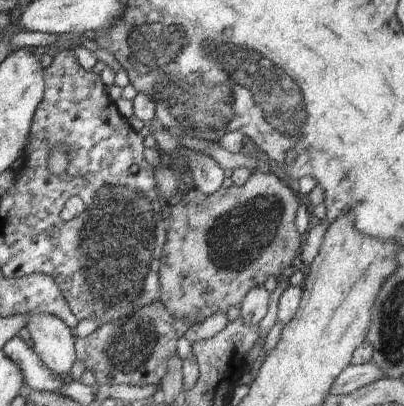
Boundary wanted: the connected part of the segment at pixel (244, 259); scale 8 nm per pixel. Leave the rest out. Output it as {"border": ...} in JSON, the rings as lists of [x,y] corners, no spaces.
{"border":[[[253,172],[247,178],[247,181],[241,186],[232,185],[229,188],[221,186],[215,193],[205,195],[201,190],[194,187],[186,192],[179,203],[173,209],[171,217],[166,222],[166,242],[162,249],[160,266],[158,269],[160,279],[160,301],[166,307],[166,310],[179,319],[191,318],[194,323],[200,323],[216,311],[227,313],[227,310],[234,305],[239,305],[243,301],[247,292],[255,286],[263,286],[267,277],[273,275],[277,279],[286,277],[292,271],[292,261],[299,259],[301,249],[301,235],[295,226],[295,217],[297,208],[303,199],[286,182],[276,176],[273,172],[263,173]]]}

